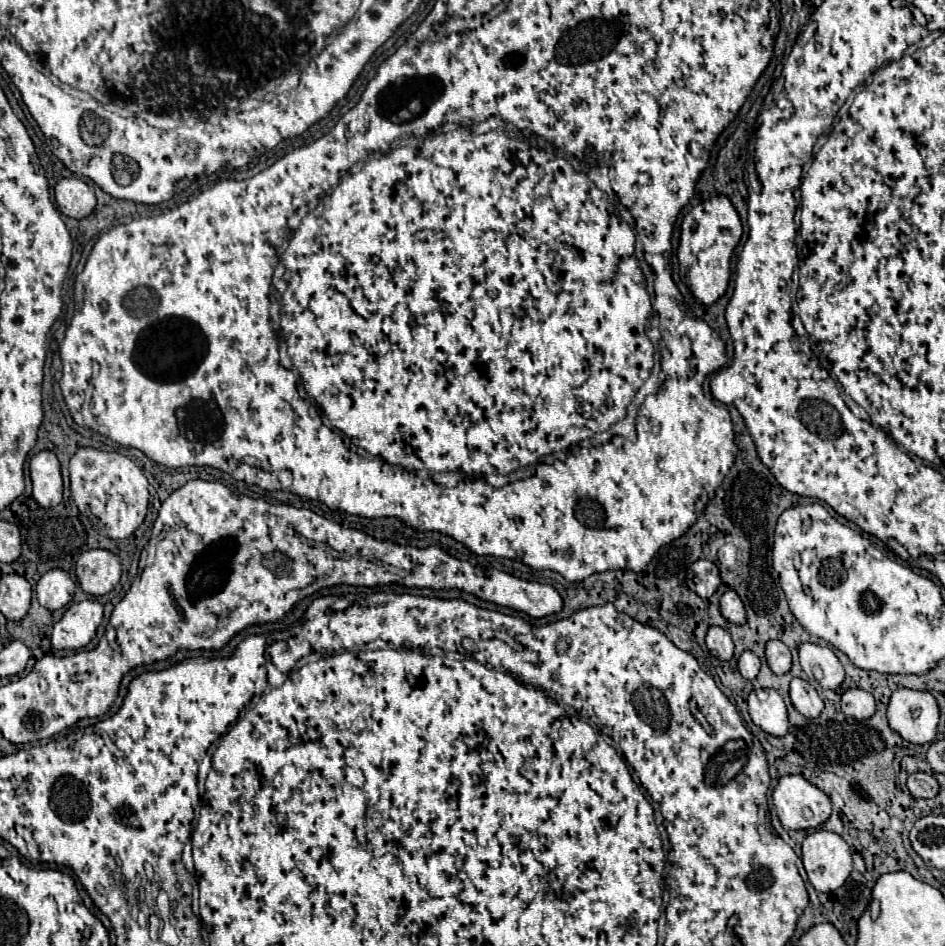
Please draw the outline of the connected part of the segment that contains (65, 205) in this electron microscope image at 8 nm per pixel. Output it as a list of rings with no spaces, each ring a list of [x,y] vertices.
[[[63,178],[55,186],[55,202],[69,218],[85,218],[95,208],[95,192],[81,178]]]

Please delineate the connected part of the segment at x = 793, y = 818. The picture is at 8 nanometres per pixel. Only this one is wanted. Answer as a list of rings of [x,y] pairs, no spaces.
[[[781,776],[773,790],[773,806],[785,830],[821,826],[831,814],[831,800],[803,776]]]

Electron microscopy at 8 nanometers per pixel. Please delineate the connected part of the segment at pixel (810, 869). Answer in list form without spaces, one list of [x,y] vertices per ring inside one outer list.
[[[817,830],[805,838],[801,860],[817,892],[841,888],[853,870],[851,848],[839,834],[827,830]]]

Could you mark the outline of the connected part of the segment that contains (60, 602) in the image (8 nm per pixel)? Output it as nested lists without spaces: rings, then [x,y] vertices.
[[[49,570],[37,582],[39,604],[49,610],[59,610],[71,602],[75,594],[75,584],[65,570]]]

